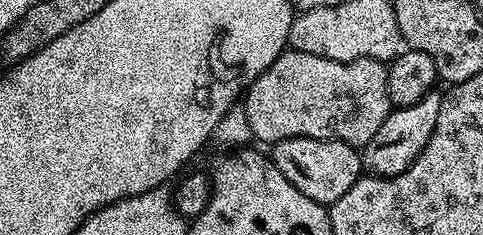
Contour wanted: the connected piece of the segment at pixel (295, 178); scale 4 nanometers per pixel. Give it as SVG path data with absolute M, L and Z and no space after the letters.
M289 137L270 148L269 157L285 173L305 197L330 205L345 197L349 189L364 174L363 157L356 148L336 139L314 139L313 137Z

